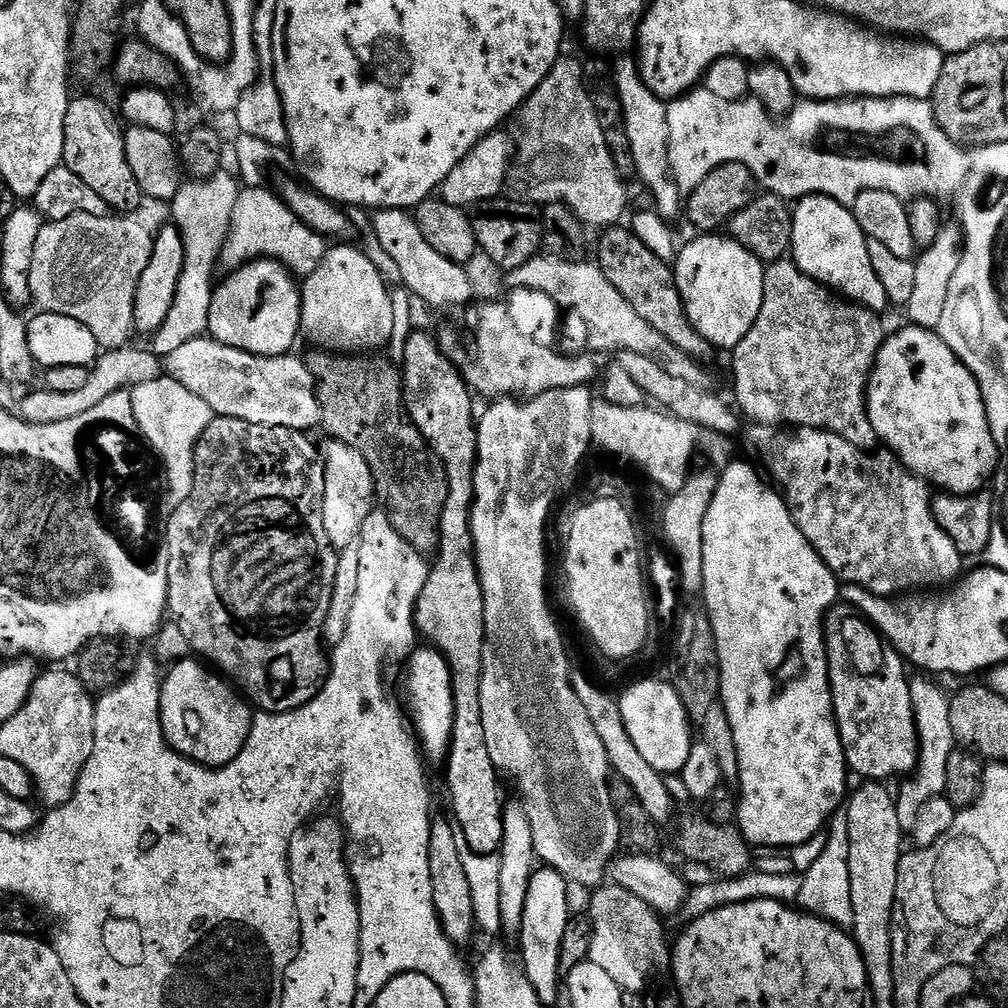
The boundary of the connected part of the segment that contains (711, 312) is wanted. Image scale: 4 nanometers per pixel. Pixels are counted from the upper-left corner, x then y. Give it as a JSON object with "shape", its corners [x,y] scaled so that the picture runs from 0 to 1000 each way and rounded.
{"shape":[[[694,232],[689,236],[691,238],[685,239],[680,246],[678,243],[670,255],[671,283],[688,327],[692,327],[692,331],[696,331],[696,335],[700,335],[707,346],[725,347],[732,343],[732,339],[736,339],[736,335],[740,335],[744,323],[748,323],[752,315],[752,308],[756,308],[760,263],[748,252],[744,252],[740,244],[728,240],[721,232]]]}

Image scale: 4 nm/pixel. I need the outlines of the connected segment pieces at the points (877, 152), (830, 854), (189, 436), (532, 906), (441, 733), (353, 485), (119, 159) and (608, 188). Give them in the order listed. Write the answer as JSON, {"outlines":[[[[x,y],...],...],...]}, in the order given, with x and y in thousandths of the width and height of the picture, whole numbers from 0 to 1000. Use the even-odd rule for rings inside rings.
{"outlines":[[[[688,89],[681,95],[676,95],[674,99],[668,99],[663,103],[663,120],[665,121],[665,145],[663,146],[663,167],[668,182],[675,188],[676,193],[682,194],[690,188],[697,177],[704,173],[704,169],[710,168],[716,163],[734,163],[740,165],[746,173],[748,173],[751,184],[766,190],[769,194],[775,194],[783,200],[792,200],[798,194],[822,194],[827,196],[832,202],[844,204],[851,196],[853,190],[859,188],[879,188],[883,192],[892,194],[898,200],[904,200],[910,196],[928,196],[930,199],[936,200],[938,203],[946,207],[946,214],[949,219],[960,218],[960,222],[968,222],[968,218],[964,218],[964,210],[960,210],[960,206],[956,206],[956,202],[952,202],[952,196],[946,194],[956,194],[956,190],[948,190],[948,183],[944,183],[944,146],[948,144],[938,132],[935,129],[935,125],[931,125],[929,114],[921,99],[902,99],[899,95],[887,95],[880,99],[867,99],[864,97],[842,97],[839,99],[803,99],[795,98],[785,109],[782,119],[778,123],[778,127],[772,128],[765,112],[762,112],[757,102],[750,96],[741,95],[737,99],[729,99],[723,101],[718,97],[709,96],[700,89]],[[895,125],[895,129],[903,129],[901,133],[889,133],[889,137],[895,139],[903,139],[903,135],[907,135],[907,139],[911,141],[885,141],[885,143],[897,143],[893,145],[893,149],[897,149],[897,153],[905,153],[905,159],[895,157],[895,161],[881,161],[881,127],[889,127]]],[[[840,805],[830,806],[819,824],[819,843],[815,843],[815,848],[809,853],[808,859],[804,859],[804,863],[796,866],[796,883],[792,883],[789,896],[805,909],[821,913],[824,917],[841,923],[847,915],[847,895],[843,891],[843,827]]],[[[160,372],[158,377],[150,377],[130,386],[133,415],[137,415],[137,423],[143,434],[151,440],[151,445],[164,461],[192,461],[194,439],[204,423],[210,417],[211,410],[196,391],[190,391],[181,383],[181,379],[170,373]]],[[[543,859],[533,860],[526,871],[526,883],[522,883],[522,903],[518,903],[518,919],[514,926],[516,932],[516,950],[522,970],[534,986],[534,990],[542,998],[556,988],[556,943],[558,942],[558,927],[562,927],[562,915],[565,911],[563,905],[564,874]]],[[[428,641],[414,642],[405,653],[405,668],[401,671],[402,695],[400,694],[400,697],[403,699],[404,709],[411,719],[412,733],[415,735],[420,749],[426,755],[428,755],[427,753],[439,755],[448,738],[448,725],[450,724],[448,666],[440,650]]],[[[326,436],[324,439],[325,441],[320,441],[319,444],[319,455],[321,458],[321,521],[323,522],[323,530],[327,534],[327,538],[336,546],[345,542],[347,538],[356,535],[356,530],[363,518],[363,514],[371,506],[373,479],[363,454],[359,454],[357,448],[353,448],[347,442],[343,442],[343,438],[338,437]]],[[[79,95],[68,98],[67,108],[65,109],[65,125],[63,126],[63,157],[63,166],[73,169],[73,173],[77,173],[77,177],[81,177],[81,181],[85,181],[85,185],[89,185],[89,188],[93,188],[93,192],[97,192],[97,196],[101,196],[101,200],[107,202],[108,207],[114,208],[119,212],[131,212],[135,205],[141,199],[141,191],[138,187],[137,179],[133,175],[133,169],[129,167],[129,163],[125,157],[125,141],[123,140],[124,128],[118,114],[103,99],[98,99],[95,95]]],[[[553,60],[546,73],[538,77],[536,84],[508,112],[507,123],[506,134],[512,143],[512,152],[508,155],[508,164],[504,166],[504,176],[500,182],[503,197],[529,204],[561,202],[584,227],[598,228],[616,221],[615,210],[623,206],[619,190],[615,188],[620,176],[613,169],[605,145],[601,145],[601,133],[583,92],[576,61]]]]}

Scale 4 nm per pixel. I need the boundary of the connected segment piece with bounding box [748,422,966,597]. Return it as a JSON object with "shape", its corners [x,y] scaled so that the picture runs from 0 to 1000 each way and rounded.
{"shape":[[[751,419],[745,424],[743,442],[758,455],[766,471],[765,479],[776,489],[792,526],[796,526],[800,538],[808,542],[813,557],[819,558],[830,576],[855,581],[872,591],[888,592],[910,585],[929,585],[943,580],[953,570],[957,553],[952,551],[950,542],[942,538],[938,526],[931,522],[925,509],[926,489],[922,481],[907,472],[888,448],[843,442],[839,435],[813,425],[779,427]]]}

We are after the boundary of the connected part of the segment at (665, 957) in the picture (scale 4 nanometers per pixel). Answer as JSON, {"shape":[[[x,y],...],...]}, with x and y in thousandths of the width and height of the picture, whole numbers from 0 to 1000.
{"shape":[[[606,875],[592,880],[586,889],[587,898],[581,904],[582,912],[587,914],[583,952],[597,958],[620,985],[637,983],[650,960],[662,961],[665,956],[665,933],[659,930],[658,912],[637,891]]]}

